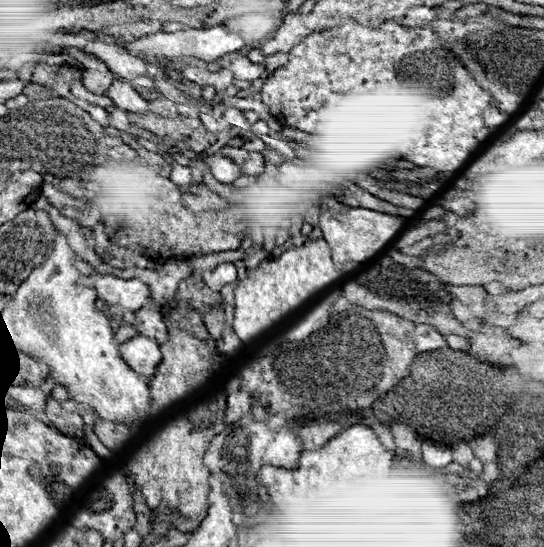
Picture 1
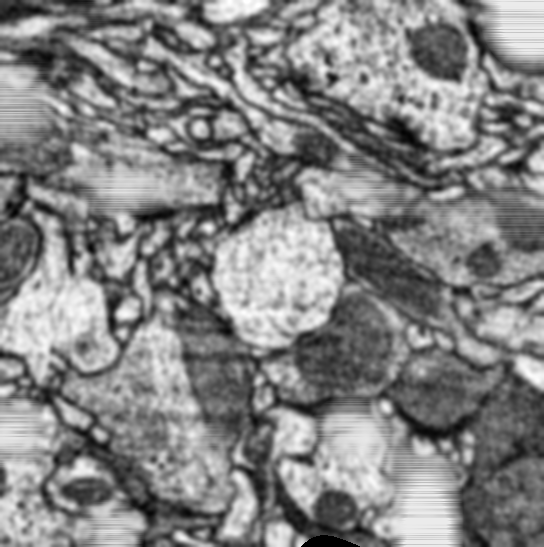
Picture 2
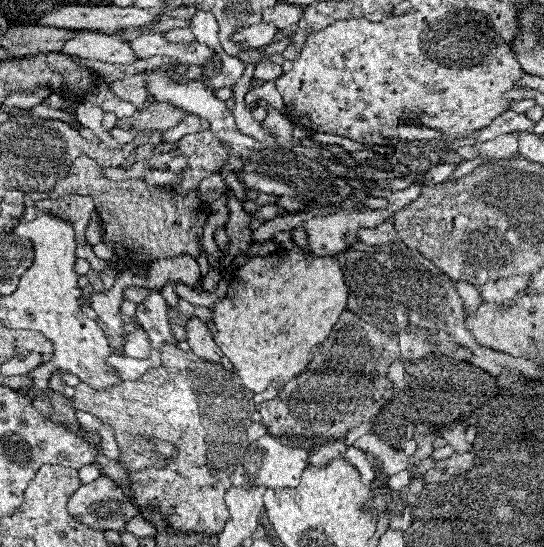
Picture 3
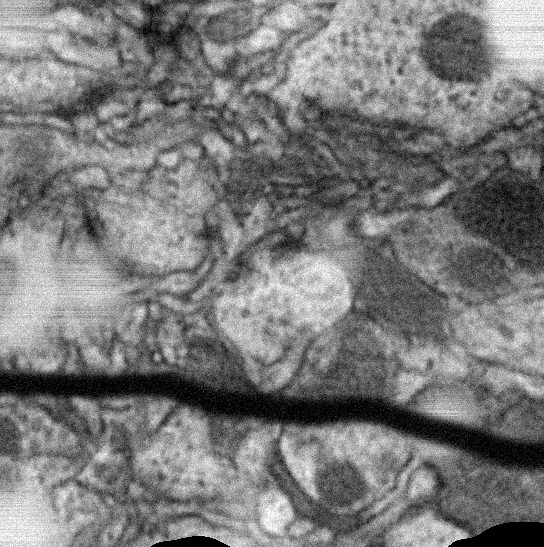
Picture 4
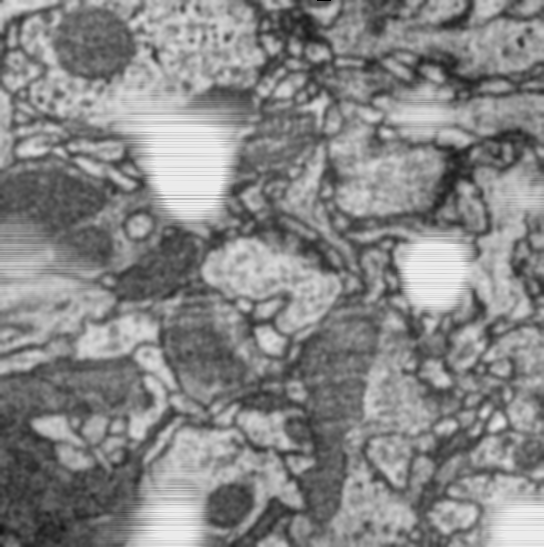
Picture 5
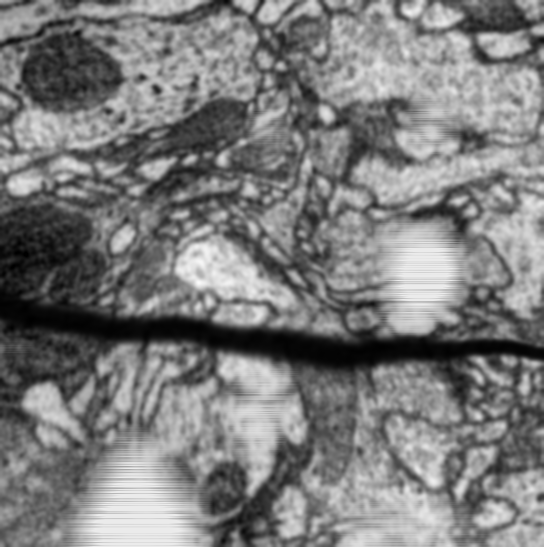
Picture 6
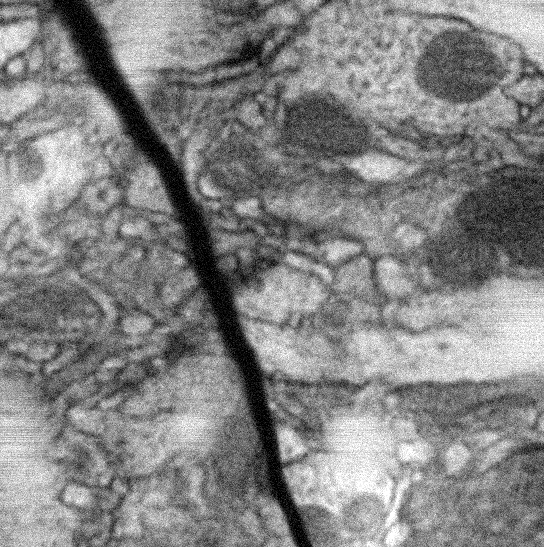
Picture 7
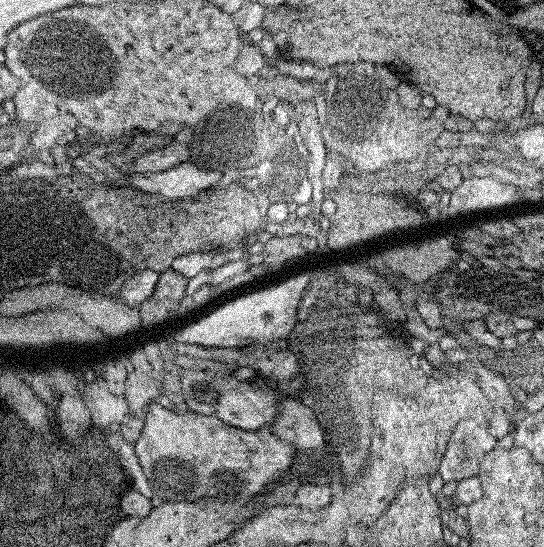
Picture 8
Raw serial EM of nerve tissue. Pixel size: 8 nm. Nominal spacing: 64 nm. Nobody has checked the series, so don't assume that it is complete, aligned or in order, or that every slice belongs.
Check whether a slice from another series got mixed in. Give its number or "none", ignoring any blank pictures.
none

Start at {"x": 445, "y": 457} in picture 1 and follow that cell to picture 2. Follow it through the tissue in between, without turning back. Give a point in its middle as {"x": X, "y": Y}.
{"x": 422, "y": 445}

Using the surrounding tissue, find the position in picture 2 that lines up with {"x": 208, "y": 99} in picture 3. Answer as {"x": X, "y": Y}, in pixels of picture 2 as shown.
{"x": 202, "y": 69}

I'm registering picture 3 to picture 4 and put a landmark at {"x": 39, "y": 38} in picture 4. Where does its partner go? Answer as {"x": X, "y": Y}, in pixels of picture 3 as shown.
{"x": 41, "y": 33}

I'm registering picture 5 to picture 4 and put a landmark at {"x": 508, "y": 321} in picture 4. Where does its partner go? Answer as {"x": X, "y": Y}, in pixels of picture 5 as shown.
{"x": 49, "y": 302}

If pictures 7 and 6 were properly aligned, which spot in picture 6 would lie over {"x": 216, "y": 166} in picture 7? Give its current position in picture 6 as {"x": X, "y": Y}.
{"x": 286, "y": 160}

